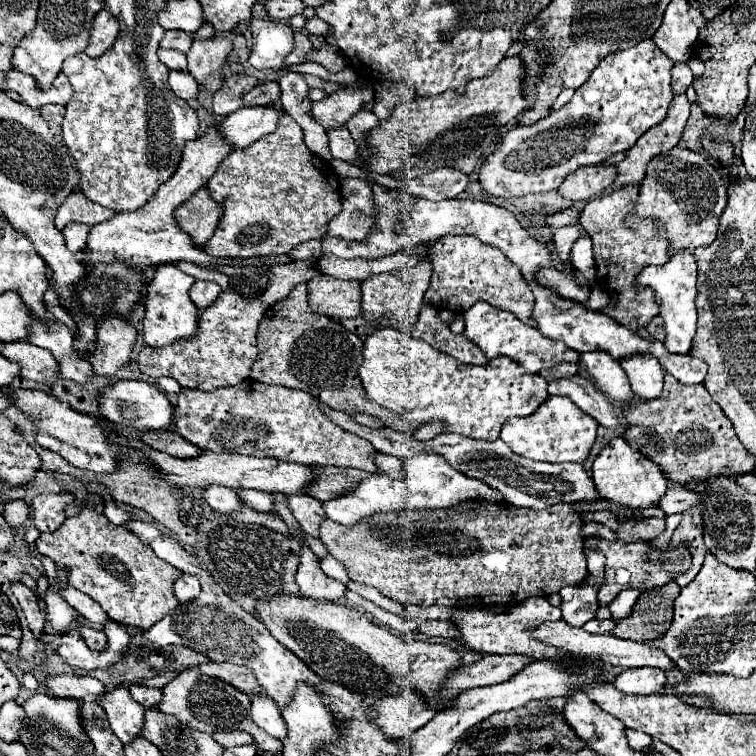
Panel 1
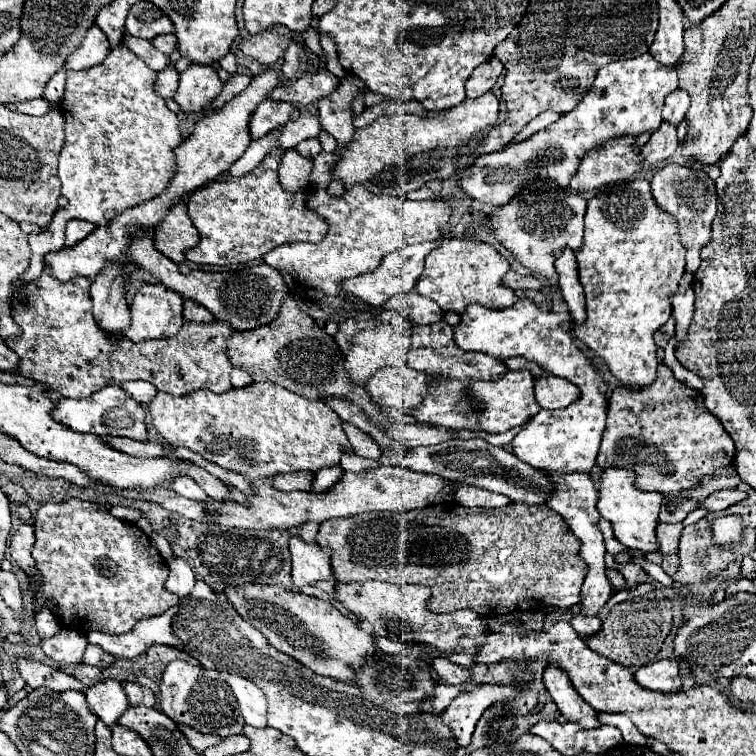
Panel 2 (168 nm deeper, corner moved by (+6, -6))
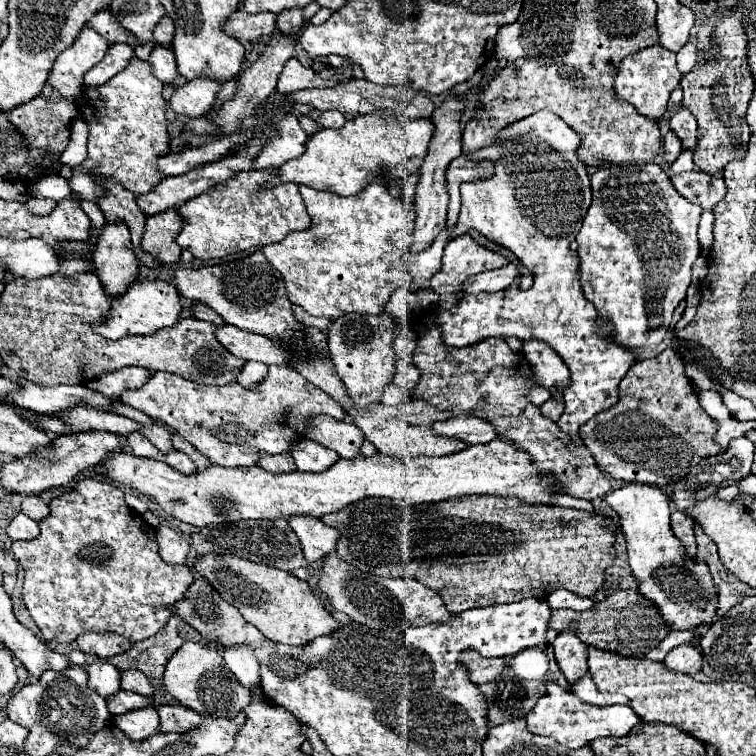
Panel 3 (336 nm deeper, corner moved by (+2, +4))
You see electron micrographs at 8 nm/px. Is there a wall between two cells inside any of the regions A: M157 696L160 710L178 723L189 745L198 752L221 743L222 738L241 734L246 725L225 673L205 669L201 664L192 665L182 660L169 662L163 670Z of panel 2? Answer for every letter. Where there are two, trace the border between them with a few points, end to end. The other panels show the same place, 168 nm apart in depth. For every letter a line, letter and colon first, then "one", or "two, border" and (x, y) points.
A: two, border (178, 724), (187, 724), (201, 732), (213, 732), (221, 738)

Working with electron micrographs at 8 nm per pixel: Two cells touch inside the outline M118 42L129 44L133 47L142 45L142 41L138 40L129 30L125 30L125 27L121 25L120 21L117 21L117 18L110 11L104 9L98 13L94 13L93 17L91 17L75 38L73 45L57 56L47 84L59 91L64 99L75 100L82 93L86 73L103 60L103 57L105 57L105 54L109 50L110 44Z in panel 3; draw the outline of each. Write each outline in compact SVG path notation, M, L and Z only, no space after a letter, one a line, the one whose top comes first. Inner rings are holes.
M105 9L94 13L86 26L92 27L94 31L100 33L110 44L119 42L129 44L133 47L142 45L141 40L138 40L129 30L125 30L120 21L117 21L117 18L113 16L113 13Z
M83 27L73 45L57 56L47 84L64 99L75 100L82 93L84 76L103 60L109 47L109 41L100 33L92 27Z

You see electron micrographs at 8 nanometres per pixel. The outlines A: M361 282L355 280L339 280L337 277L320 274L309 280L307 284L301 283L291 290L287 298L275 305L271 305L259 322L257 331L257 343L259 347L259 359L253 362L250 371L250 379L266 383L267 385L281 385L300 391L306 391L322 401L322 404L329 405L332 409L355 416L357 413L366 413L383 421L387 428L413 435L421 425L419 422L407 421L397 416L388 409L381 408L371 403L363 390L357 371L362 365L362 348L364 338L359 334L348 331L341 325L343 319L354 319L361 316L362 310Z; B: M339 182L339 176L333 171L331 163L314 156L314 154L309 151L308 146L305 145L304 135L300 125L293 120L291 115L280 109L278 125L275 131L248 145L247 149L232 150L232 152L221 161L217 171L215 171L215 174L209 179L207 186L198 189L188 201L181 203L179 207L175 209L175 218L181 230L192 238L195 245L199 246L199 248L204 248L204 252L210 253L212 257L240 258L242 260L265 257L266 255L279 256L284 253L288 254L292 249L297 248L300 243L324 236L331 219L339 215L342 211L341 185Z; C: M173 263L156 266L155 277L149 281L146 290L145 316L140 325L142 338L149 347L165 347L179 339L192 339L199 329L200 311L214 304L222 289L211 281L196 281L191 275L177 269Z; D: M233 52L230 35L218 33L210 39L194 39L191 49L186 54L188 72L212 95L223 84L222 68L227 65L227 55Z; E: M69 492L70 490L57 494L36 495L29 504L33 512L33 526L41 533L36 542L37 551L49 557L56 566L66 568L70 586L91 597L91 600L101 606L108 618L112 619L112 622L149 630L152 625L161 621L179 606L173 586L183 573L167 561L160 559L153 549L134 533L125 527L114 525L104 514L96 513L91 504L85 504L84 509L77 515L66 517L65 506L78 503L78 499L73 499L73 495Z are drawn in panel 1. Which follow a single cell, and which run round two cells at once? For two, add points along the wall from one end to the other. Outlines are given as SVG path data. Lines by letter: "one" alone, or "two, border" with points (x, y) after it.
A: two, border (306, 284), (308, 306), (313, 311), (329, 316), (339, 322)
B: two, border (206, 186), (210, 196), (222, 206), (223, 211), (211, 236), (204, 243), (204, 247)
C: two, border (195, 280), (188, 289), (188, 294), (190, 300), (200, 310)
D: one
E: two, border (66, 517), (55, 530), (41, 533)

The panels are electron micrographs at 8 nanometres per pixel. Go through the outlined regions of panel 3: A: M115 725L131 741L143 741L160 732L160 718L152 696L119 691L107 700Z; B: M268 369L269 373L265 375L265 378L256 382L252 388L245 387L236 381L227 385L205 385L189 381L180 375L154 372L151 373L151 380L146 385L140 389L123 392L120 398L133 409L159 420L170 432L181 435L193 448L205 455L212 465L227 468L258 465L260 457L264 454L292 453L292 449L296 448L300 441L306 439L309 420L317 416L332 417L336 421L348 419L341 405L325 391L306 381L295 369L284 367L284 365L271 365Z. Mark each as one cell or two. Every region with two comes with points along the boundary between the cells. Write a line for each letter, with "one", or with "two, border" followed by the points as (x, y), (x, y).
A: two, border (154, 707), (132, 709), (123, 714), (112, 716)
B: one

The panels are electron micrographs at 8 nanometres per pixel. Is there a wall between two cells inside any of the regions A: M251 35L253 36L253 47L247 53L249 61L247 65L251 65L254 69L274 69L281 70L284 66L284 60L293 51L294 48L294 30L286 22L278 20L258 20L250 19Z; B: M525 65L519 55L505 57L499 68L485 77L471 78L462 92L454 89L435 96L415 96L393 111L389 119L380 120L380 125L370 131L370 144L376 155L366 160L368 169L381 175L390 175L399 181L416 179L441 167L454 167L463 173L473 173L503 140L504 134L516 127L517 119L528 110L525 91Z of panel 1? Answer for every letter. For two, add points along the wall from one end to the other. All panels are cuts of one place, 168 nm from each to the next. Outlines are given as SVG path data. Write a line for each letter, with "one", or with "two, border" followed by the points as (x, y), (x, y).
A: one
B: one

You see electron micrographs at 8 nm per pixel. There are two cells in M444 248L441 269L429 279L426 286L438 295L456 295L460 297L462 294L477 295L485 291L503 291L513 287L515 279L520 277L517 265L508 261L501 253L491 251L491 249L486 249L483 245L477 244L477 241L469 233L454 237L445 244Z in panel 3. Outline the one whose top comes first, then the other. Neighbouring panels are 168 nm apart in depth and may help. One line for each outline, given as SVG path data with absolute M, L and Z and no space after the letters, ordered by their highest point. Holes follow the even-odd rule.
M469 233L454 237L444 248L441 269L429 279L426 286L438 295L460 297L463 284L469 277L510 263L501 253L477 244Z
M510 262L504 265L504 267L482 271L482 273L478 273L478 275L469 277L463 284L462 294L477 295L485 291L503 291L513 287L513 283L515 283L517 277L520 277L517 265Z

